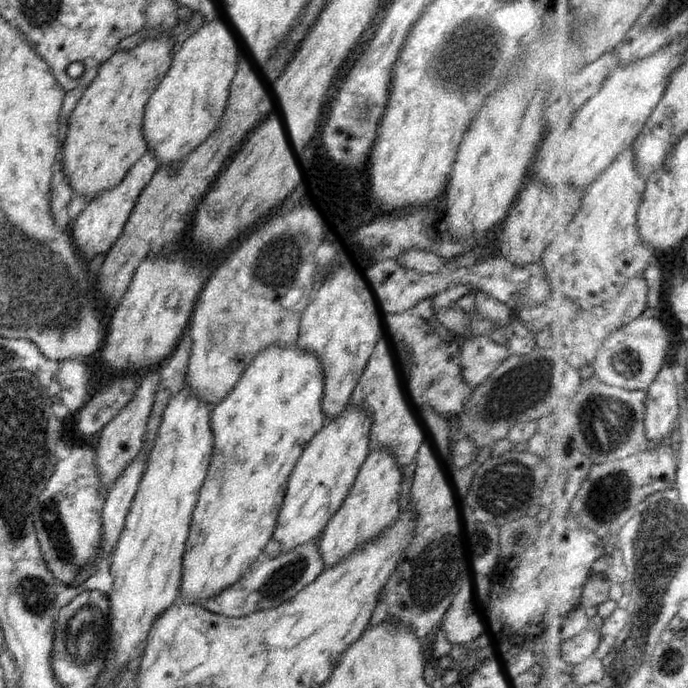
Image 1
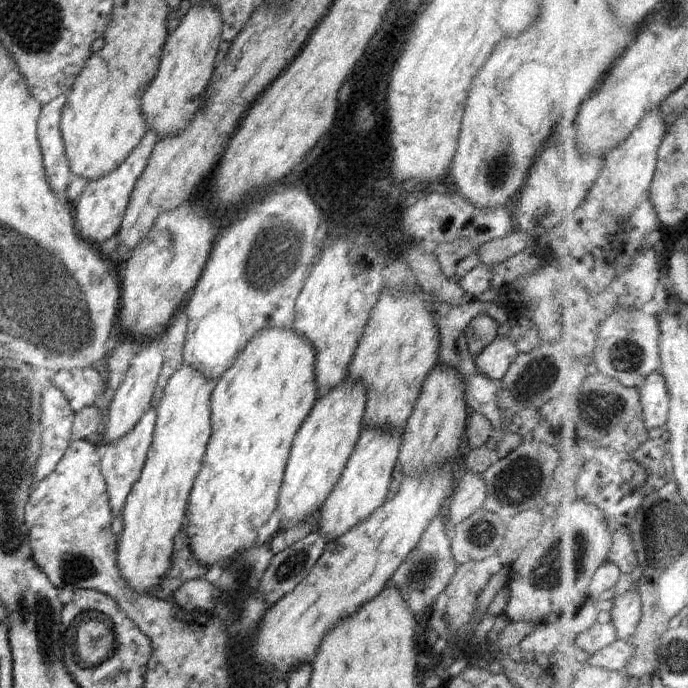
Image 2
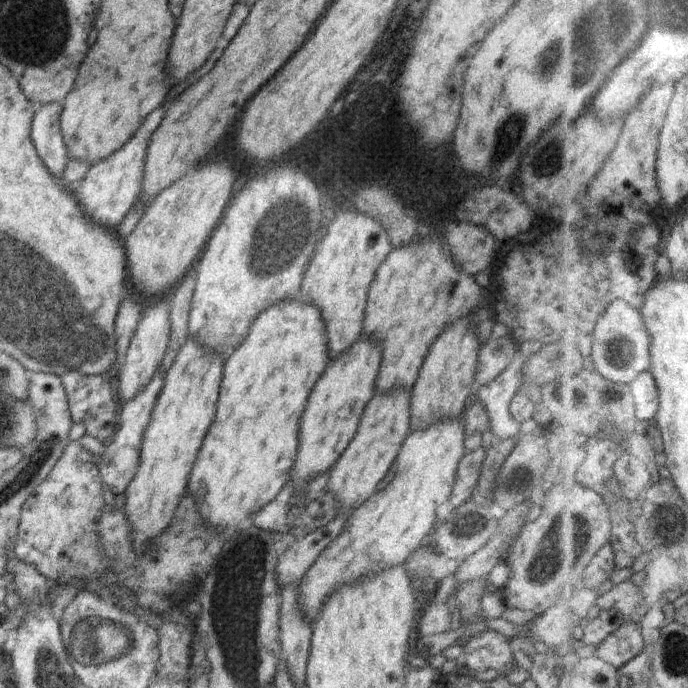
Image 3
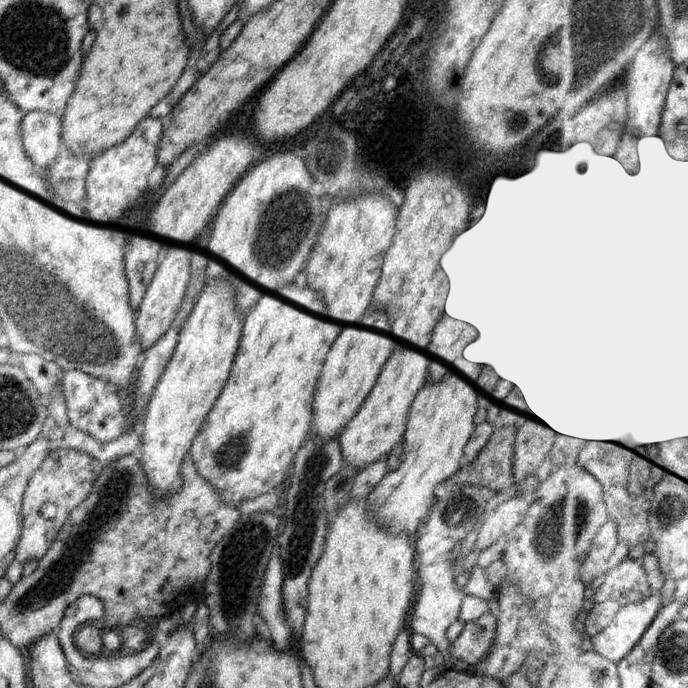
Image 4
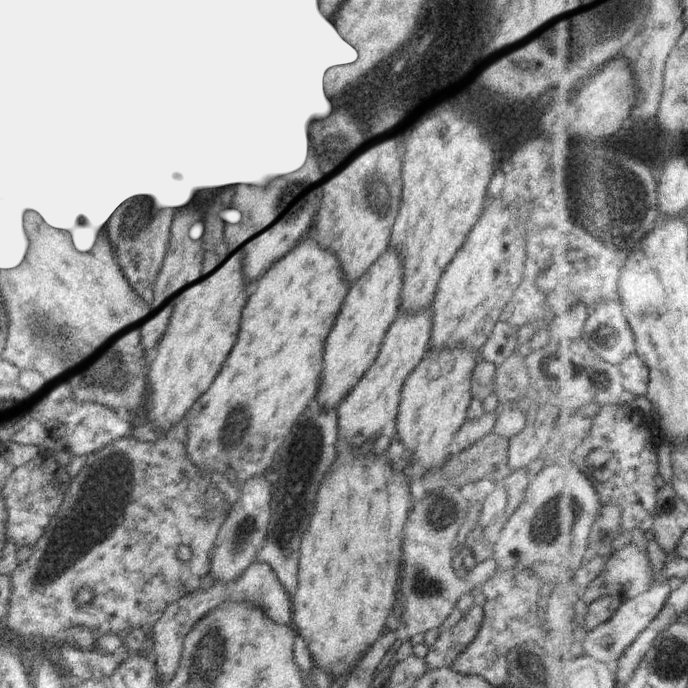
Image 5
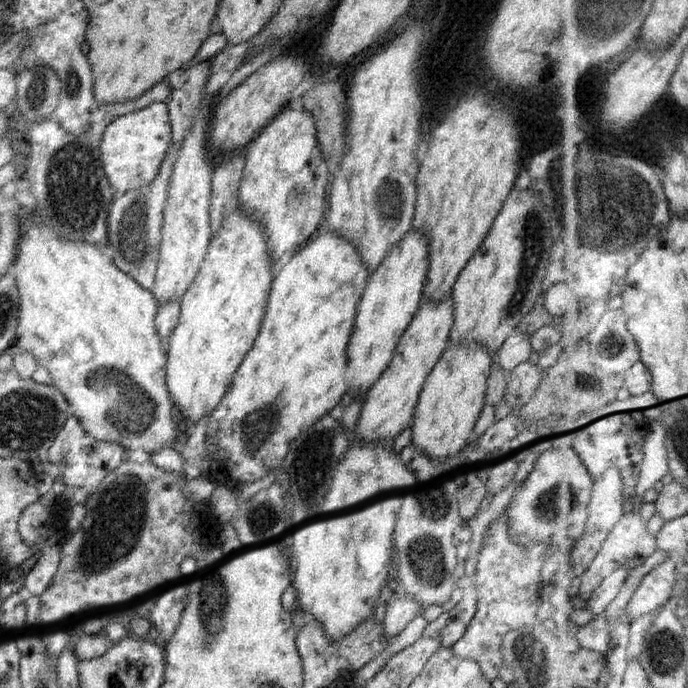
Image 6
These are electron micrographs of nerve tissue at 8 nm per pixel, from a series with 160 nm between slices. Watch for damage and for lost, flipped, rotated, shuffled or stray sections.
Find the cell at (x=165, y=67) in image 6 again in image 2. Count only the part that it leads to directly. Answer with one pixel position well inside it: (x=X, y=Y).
(x=102, y=123)

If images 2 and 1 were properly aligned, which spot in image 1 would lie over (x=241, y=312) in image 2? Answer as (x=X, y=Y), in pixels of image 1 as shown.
(x=249, y=309)

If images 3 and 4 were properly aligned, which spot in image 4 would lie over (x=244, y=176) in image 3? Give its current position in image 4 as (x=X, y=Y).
(x=239, y=187)

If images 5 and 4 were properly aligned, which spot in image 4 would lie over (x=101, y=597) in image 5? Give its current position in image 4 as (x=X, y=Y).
(x=108, y=600)

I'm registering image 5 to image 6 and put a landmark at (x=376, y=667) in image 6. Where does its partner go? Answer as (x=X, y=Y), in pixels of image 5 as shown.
(x=376, y=671)

